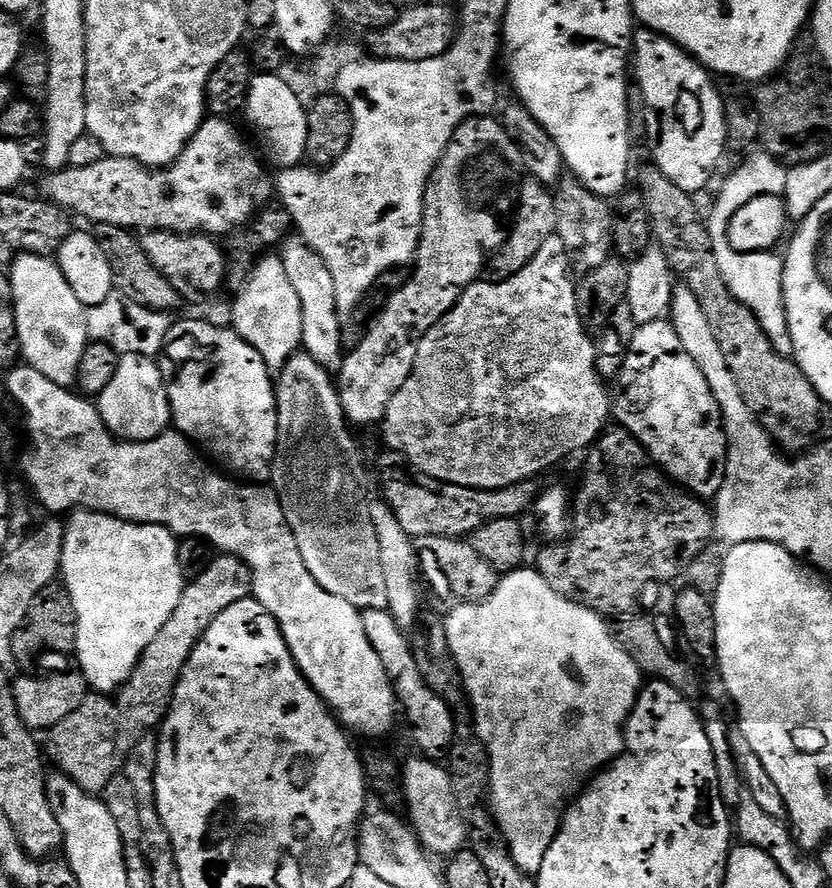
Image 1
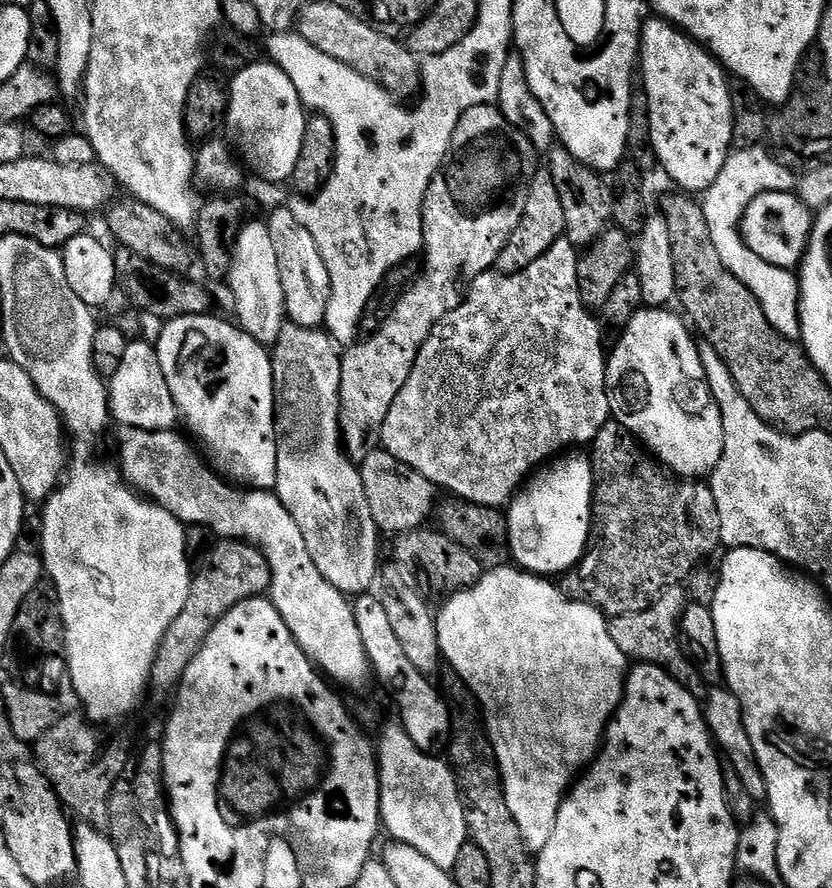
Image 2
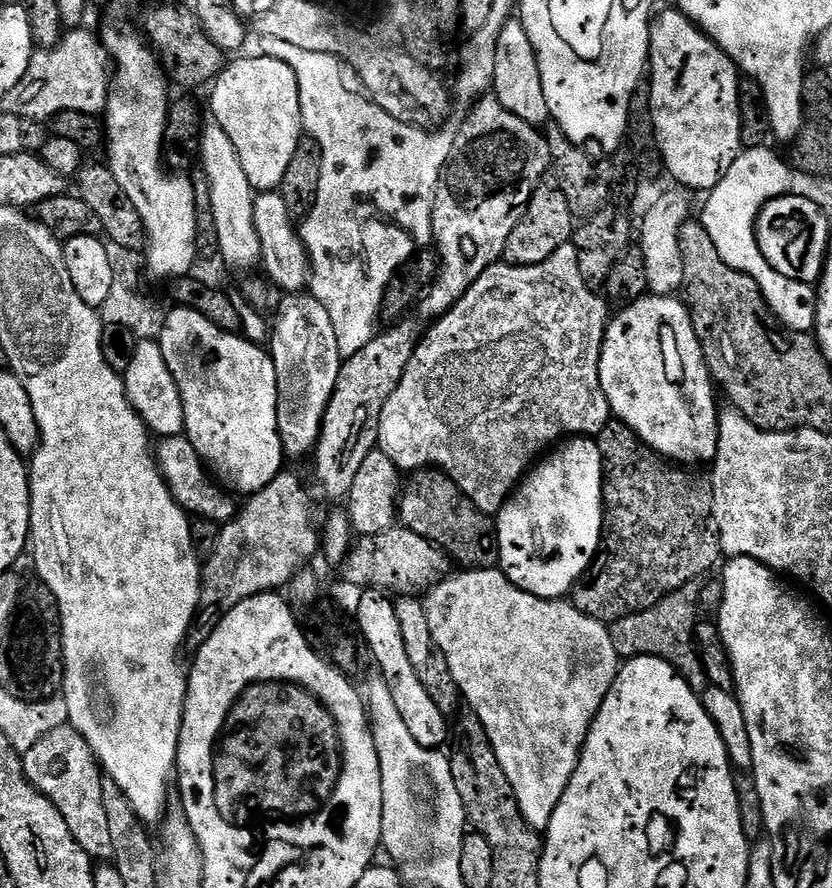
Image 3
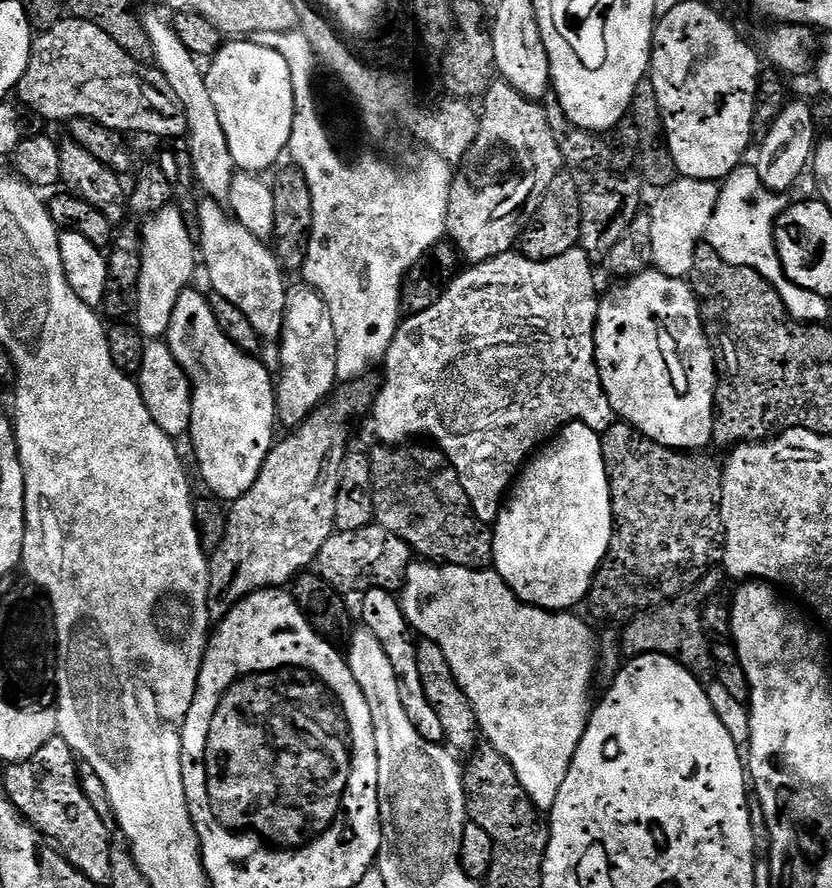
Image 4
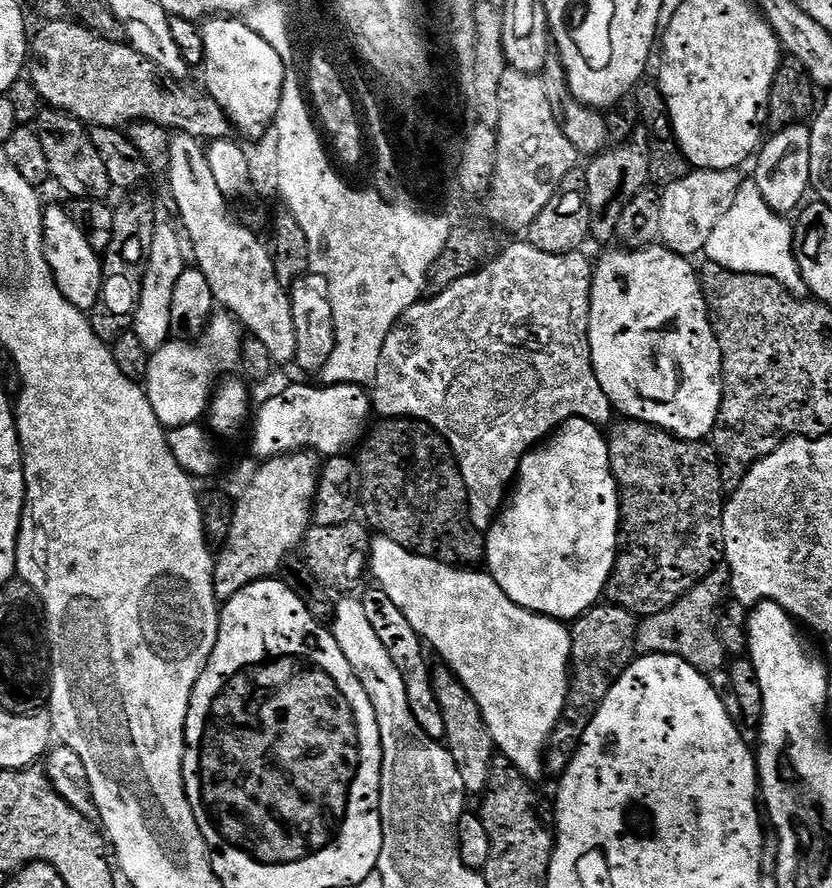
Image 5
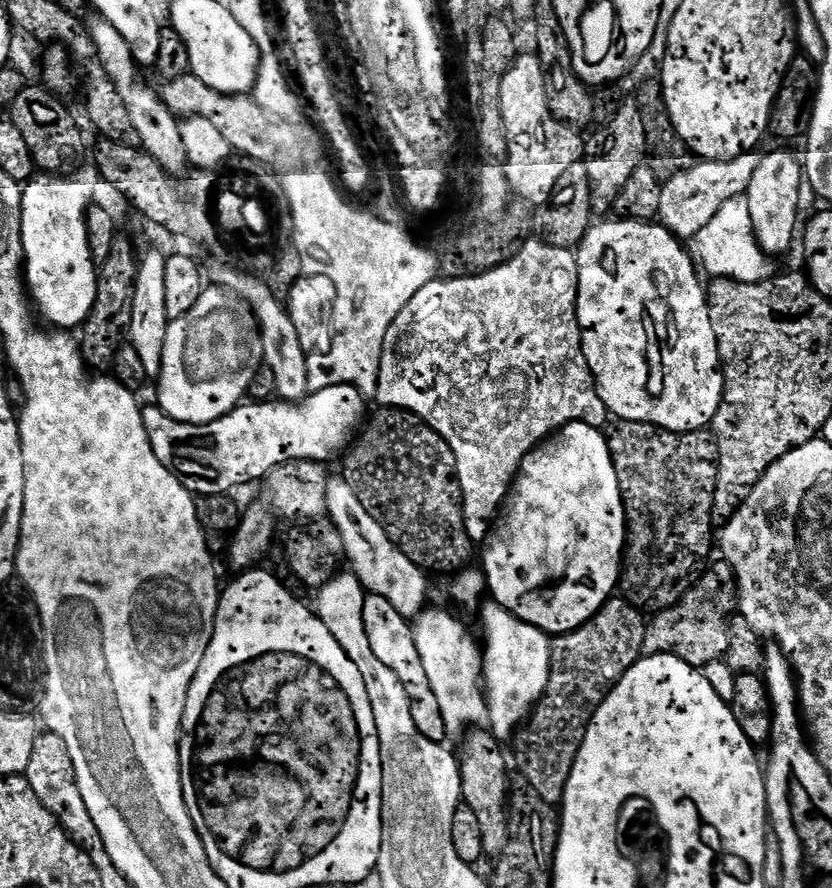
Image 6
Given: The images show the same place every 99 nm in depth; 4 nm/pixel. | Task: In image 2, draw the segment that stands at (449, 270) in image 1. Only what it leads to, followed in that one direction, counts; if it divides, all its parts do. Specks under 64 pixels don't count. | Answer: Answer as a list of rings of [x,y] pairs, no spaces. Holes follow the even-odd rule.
[[[496,104],[474,106],[474,110],[466,110],[466,114],[462,114],[458,130],[454,130],[452,151],[448,153],[444,167],[437,172],[424,195],[424,246],[420,276],[402,294],[384,325],[377,332],[371,333],[365,339],[368,340],[365,344],[357,342],[351,345],[340,361],[340,435],[344,450],[353,462],[364,460],[381,447],[380,435],[386,414],[390,414],[390,406],[394,406],[398,390],[406,386],[406,378],[410,378],[422,346],[432,331],[464,303],[466,286],[471,285],[483,272],[489,271],[502,254],[524,213],[530,182],[538,170],[536,159],[538,153],[530,138],[511,125]]]

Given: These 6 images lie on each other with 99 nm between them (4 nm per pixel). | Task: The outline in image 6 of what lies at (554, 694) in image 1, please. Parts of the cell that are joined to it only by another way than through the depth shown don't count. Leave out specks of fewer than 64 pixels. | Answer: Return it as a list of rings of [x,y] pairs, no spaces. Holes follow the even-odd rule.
[[[342,478],[328,481],[328,510],[330,523],[342,534],[344,556],[352,563],[351,571],[359,578],[361,584],[371,595],[380,596],[398,614],[415,618],[425,611],[428,600],[428,580],[425,569],[420,568],[402,550],[390,542],[390,538],[382,530],[382,526],[368,513],[366,506],[358,502],[354,490]],[[488,602],[479,609],[480,624],[484,627],[482,636],[482,655],[484,658],[484,691],[488,698],[488,724],[490,731],[497,740],[508,742],[515,737],[518,729],[528,719],[536,703],[546,690],[546,682],[552,669],[552,640],[547,632],[538,630],[526,622],[522,622],[512,612],[498,603]]]

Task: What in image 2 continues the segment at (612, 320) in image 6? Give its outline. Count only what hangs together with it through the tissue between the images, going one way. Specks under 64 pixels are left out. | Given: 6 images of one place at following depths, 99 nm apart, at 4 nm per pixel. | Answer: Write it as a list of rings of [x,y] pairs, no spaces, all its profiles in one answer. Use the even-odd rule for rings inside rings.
[[[647,306],[633,311],[628,323],[623,325],[621,332],[624,333],[616,349],[607,353],[606,382],[612,407],[611,419],[632,433],[669,473],[680,478],[708,478],[718,466],[724,449],[722,414],[718,410],[718,402],[714,402],[700,349],[697,341],[692,341],[689,325],[679,315],[676,317],[668,311],[672,310]]]

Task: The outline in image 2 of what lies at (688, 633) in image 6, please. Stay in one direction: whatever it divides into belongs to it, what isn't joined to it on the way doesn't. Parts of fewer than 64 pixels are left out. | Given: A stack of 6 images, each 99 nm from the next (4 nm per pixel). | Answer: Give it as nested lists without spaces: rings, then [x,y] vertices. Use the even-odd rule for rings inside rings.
[[[661,603],[629,616],[613,616],[608,620],[610,638],[614,638],[614,646],[622,650],[629,661],[637,665],[653,664],[668,672],[696,700],[704,702],[708,699],[709,685],[698,674],[698,670],[684,655],[680,633],[678,631],[678,608],[672,604]]]

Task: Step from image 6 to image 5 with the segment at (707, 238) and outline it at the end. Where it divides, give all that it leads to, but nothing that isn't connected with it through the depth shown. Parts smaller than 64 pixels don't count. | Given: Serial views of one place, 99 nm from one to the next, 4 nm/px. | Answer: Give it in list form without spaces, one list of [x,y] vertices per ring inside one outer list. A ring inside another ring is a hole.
[[[754,182],[741,183],[730,210],[722,214],[718,226],[714,226],[714,234],[710,234],[706,242],[704,252],[707,259],[731,272],[769,276],[786,286],[788,292],[795,293],[800,271],[796,265],[796,254],[792,251],[794,228],[784,220],[787,219],[773,211],[766,198],[762,198],[762,190],[758,190]]]

